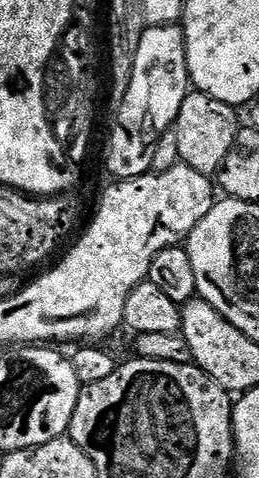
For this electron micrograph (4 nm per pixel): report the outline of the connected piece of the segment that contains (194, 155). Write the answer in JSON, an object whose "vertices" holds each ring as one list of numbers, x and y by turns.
{"vertices":[[193,90,186,94,181,99,175,125,180,163,191,166,191,170,199,170,199,174,204,176,212,177,220,173,227,154,231,154,231,146,239,131,237,112,234,105,219,102,206,92]]}

